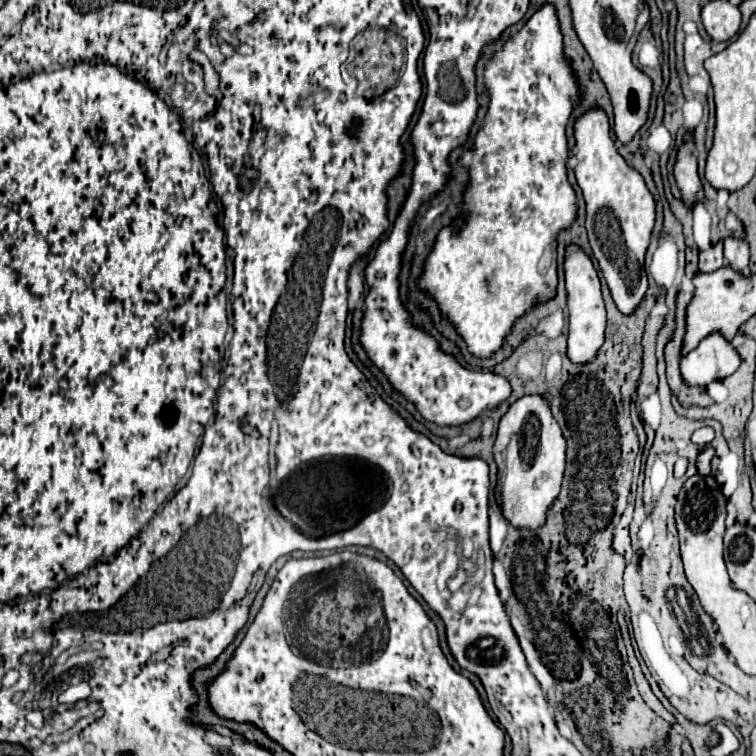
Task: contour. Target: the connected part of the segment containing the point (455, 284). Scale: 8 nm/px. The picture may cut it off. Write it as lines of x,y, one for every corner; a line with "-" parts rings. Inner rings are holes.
554,6
540,8
526,26
512,34
500,52
486,62
484,82
490,92
490,108
476,148
464,152
460,162
470,168
472,182
464,194
468,216
458,232
442,228
418,286
426,290
448,318
456,324
474,356
486,358
496,352
508,336
514,318
522,316
540,300
548,300
556,290
556,234
576,218
576,196
566,180
566,124
578,98
578,84
562,54
562,34

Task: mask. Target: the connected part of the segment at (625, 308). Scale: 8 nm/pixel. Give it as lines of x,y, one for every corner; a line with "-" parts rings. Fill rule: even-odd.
594,104
574,122
576,140
576,180
586,200
586,230
592,254
608,282
612,298
620,312
630,314
642,300
648,282
644,272
644,254
654,226
654,198
644,178
626,164
610,136
606,110

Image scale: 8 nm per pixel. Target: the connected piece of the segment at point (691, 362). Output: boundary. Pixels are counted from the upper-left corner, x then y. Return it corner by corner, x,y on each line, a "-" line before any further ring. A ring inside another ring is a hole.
718,332
704,338
682,362
680,374
686,386
706,388
716,380
724,380
740,366
740,356

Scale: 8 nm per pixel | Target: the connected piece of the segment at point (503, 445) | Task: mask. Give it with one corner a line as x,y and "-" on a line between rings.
526,394
514,400
498,424
494,442
498,464
498,486
502,514
516,528
538,528
546,520
546,510
556,500
566,468
566,440
552,416
548,400
540,394

